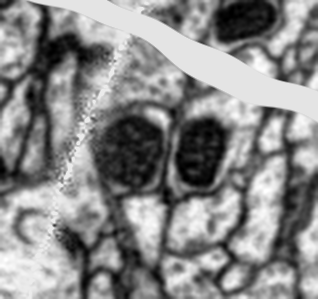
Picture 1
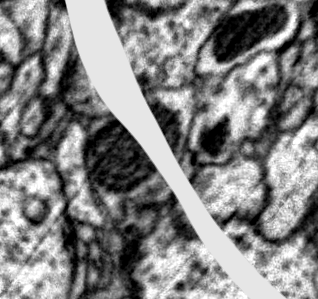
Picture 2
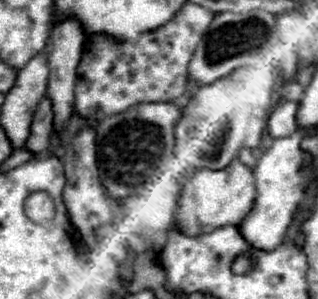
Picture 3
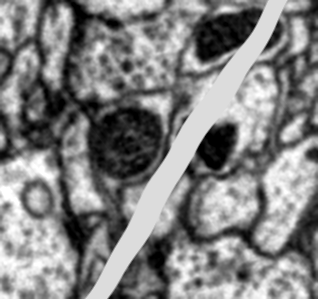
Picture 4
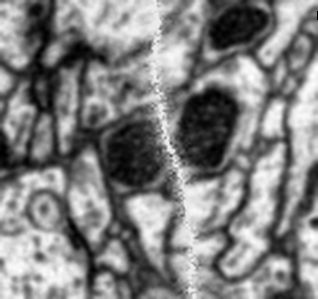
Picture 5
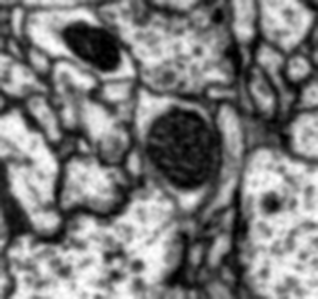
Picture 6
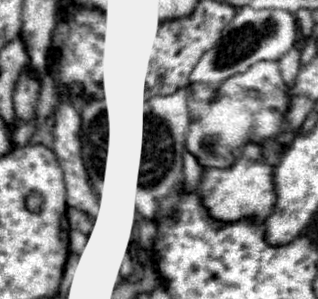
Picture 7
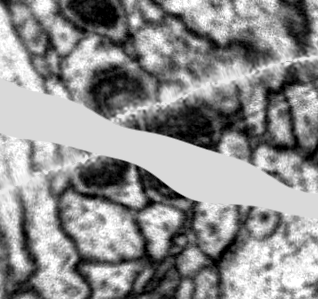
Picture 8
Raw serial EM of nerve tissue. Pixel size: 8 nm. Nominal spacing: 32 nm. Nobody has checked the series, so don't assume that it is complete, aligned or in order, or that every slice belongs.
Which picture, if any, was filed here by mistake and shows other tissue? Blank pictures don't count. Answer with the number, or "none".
none

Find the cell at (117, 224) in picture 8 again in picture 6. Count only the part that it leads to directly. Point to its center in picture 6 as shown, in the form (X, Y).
(85, 182)

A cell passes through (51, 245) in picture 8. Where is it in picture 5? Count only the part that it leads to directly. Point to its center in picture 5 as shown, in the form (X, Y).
(252, 229)

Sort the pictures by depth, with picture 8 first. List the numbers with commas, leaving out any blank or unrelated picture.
8, 5, 1, 3, 4, 2, 7, 6

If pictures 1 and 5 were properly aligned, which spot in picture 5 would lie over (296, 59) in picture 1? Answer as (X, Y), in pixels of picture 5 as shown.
(290, 66)

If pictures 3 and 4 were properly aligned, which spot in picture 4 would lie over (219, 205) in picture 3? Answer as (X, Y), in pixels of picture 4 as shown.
(223, 214)

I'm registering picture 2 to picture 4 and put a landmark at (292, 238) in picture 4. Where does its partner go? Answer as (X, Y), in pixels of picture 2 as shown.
(296, 226)

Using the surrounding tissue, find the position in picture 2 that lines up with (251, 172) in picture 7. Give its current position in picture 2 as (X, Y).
(243, 164)

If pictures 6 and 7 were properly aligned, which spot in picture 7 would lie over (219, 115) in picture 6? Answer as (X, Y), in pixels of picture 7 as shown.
(75, 112)

